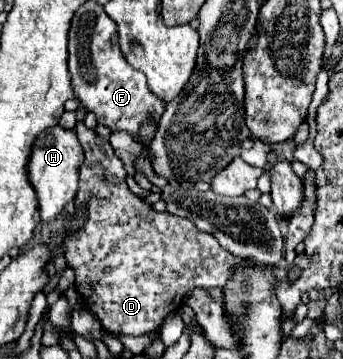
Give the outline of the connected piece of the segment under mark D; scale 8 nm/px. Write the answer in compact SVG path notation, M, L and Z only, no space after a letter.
M83 120L77 122L75 132L85 150L85 162L81 166L81 180L75 206L87 202L89 214L87 224L81 230L73 230L65 236L65 260L69 266L75 268L77 292L85 298L89 310L97 316L105 330L115 334L143 336L147 332L157 330L165 316L179 310L179 306L185 300L185 294L195 286L221 288L229 272L233 272L233 268L241 264L241 260L223 250L213 236L201 232L191 220L181 220L177 216L169 216L167 212L153 212L153 208L143 198L135 196L127 188L125 166L115 156L109 140L101 138L95 130L89 130L83 124Z

